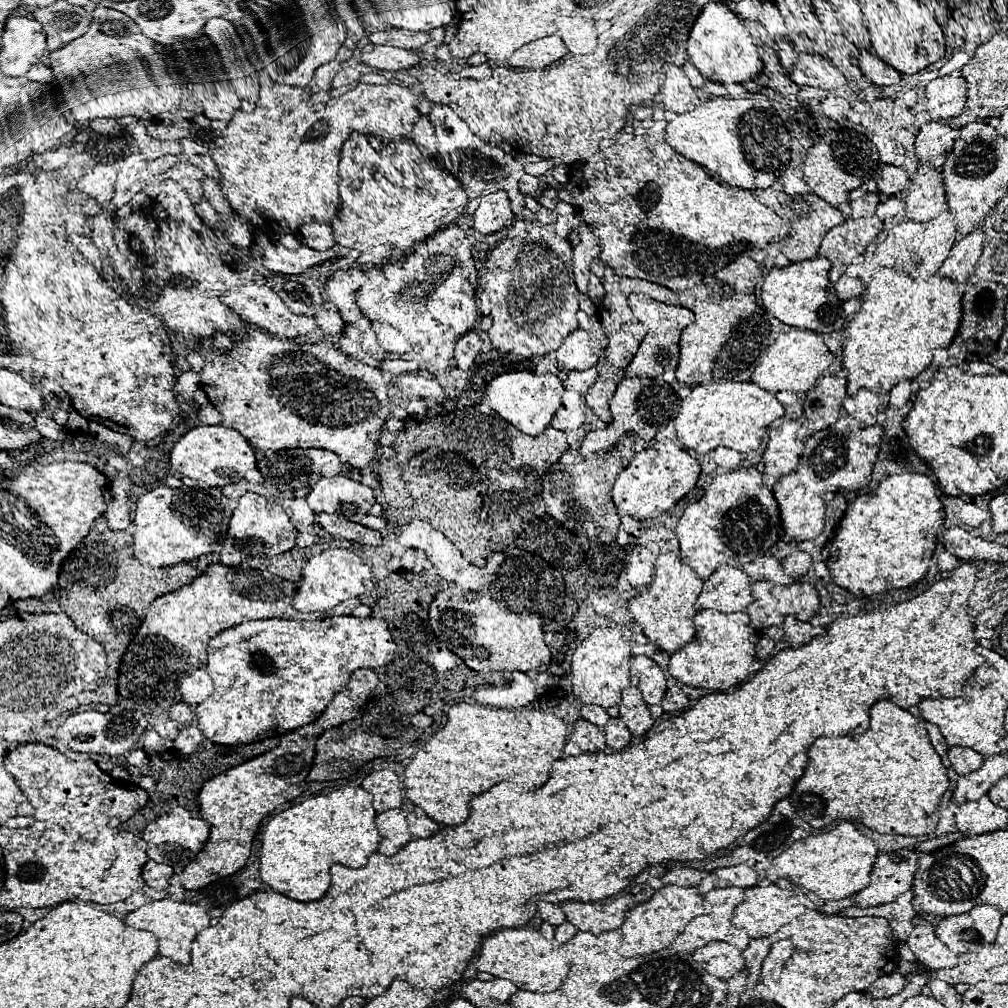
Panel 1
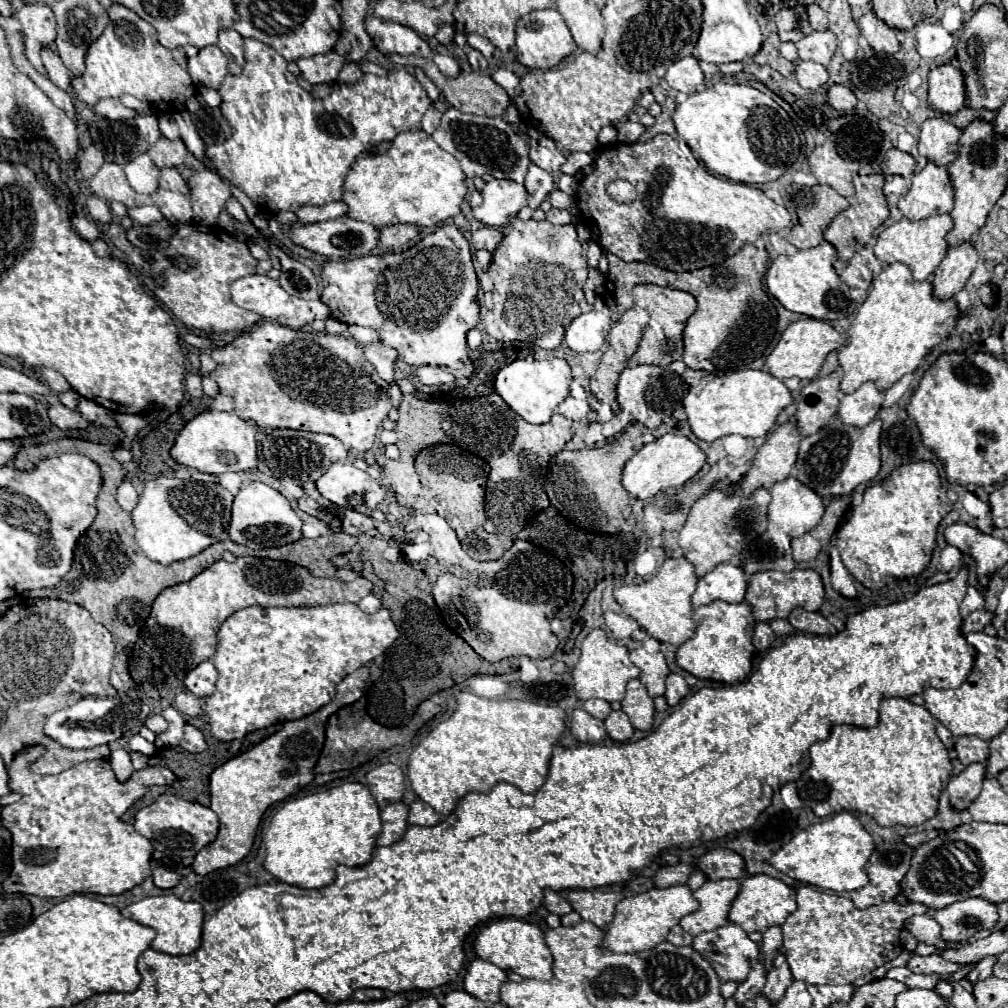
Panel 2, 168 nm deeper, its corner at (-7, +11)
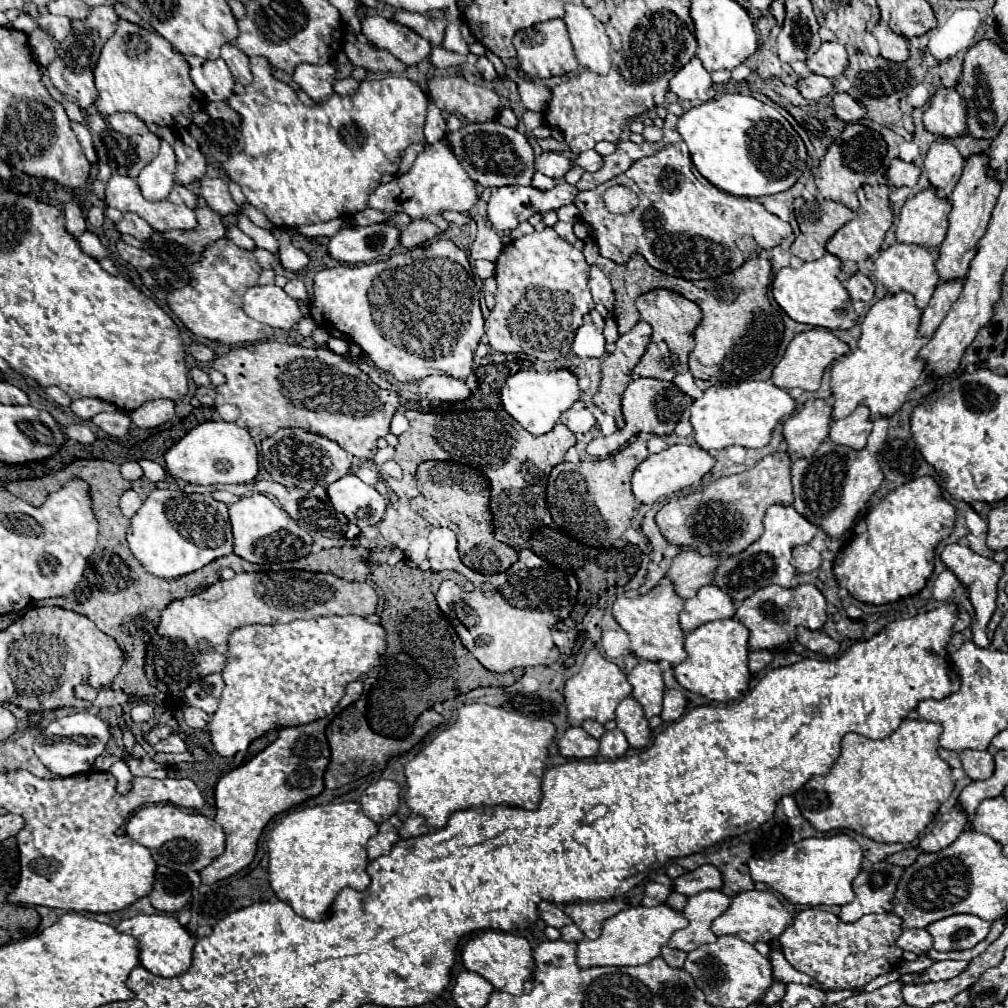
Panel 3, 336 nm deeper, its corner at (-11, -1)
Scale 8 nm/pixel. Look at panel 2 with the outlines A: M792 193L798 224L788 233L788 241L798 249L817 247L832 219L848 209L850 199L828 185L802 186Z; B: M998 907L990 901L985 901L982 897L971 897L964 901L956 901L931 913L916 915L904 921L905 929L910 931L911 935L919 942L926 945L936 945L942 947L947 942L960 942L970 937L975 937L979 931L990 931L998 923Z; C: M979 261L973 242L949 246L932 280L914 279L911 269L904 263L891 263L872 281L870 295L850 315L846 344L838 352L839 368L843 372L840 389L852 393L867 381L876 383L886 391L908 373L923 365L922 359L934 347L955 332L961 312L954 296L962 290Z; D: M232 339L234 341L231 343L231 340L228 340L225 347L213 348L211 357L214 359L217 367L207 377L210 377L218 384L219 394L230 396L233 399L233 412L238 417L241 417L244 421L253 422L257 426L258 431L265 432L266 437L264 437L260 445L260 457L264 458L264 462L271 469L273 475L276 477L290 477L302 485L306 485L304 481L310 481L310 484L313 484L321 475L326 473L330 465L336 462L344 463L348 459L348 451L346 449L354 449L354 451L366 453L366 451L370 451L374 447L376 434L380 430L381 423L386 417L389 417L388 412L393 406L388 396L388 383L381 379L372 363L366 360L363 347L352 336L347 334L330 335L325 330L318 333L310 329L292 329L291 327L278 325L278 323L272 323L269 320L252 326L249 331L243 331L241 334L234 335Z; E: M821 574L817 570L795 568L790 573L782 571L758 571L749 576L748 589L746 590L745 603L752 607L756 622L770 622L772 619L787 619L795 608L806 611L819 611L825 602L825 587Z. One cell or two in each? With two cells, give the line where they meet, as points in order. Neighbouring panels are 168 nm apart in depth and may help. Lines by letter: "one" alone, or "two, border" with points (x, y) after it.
A: one
B: two, border (932, 912), (933, 918), (941, 928), (940, 935), (945, 941)
C: two, border (931, 280), (933, 293), (936, 296), (939, 298), (953, 297)
D: two, border (264, 431), (275, 428), (292, 428), (323, 432), (335, 436), (346, 448)
E: one

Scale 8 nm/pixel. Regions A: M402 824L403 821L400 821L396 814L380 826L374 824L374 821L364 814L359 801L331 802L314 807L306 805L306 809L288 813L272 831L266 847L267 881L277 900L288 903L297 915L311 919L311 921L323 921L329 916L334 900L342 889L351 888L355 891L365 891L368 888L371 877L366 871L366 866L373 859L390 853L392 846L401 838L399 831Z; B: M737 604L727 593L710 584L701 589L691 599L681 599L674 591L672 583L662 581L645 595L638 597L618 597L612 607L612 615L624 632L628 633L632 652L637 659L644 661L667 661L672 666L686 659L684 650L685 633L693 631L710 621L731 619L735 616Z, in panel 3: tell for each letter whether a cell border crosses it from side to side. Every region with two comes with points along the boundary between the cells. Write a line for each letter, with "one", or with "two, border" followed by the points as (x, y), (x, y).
A: two, border (379, 826), (366, 844), (366, 855), (369, 861)
B: two, border (685, 599), (678, 616), (678, 624), (685, 632)

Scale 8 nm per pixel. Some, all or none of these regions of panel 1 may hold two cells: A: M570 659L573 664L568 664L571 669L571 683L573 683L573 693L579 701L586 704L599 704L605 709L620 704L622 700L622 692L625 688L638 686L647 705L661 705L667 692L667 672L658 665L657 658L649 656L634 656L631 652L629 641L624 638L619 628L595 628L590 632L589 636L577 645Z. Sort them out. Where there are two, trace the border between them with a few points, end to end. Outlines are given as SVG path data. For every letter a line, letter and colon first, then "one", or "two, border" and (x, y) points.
A: two, border (632, 655), (629, 660), (629, 670), (637, 678), (636, 685)

